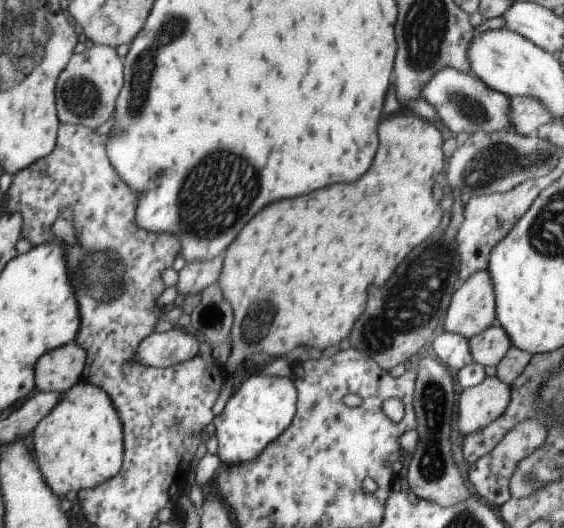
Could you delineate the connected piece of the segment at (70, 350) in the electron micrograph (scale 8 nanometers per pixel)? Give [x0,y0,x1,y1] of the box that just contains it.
[36,341,86,393]

